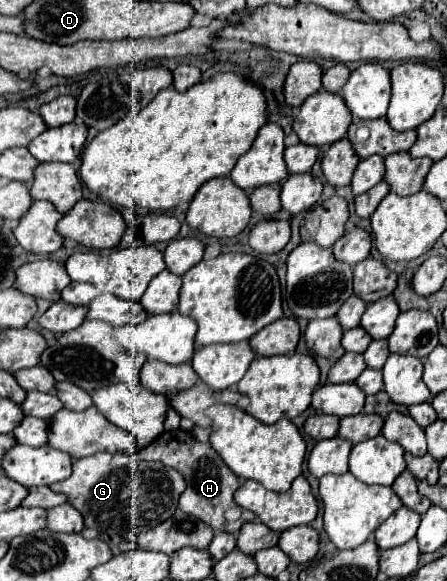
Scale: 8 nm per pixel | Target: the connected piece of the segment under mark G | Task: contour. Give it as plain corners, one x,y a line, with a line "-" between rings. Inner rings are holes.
98,452
94,456
78,458
72,464
72,476
68,480
56,482
52,486
36,486
28,490
28,496
20,506
24,508
54,508
70,500
74,508
84,516
86,528
106,530
130,530
138,526
148,526
152,522
164,522
176,512
178,496
186,488
182,474
160,462
144,462
126,454
-
62,492
62,494
56,494
-
66,496
68,498
66,498

